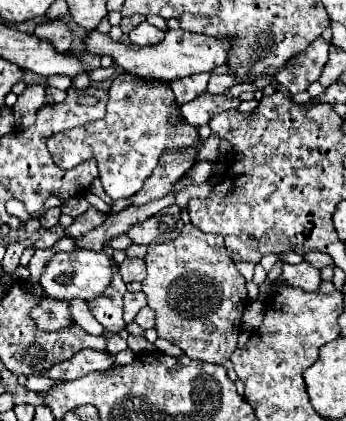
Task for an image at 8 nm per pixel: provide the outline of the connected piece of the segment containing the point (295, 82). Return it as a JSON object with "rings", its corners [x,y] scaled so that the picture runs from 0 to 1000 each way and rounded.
{"rings":[[[925,86],[902,109],[890,109],[890,119],[879,119],[879,128],[855,128],[855,138],[844,138],[844,157],[832,157],[832,166],[809,166],[803,200],[827,204],[838,223],[890,214],[890,204],[925,185],[931,162],[948,147],[948,114],[954,100]]]}

